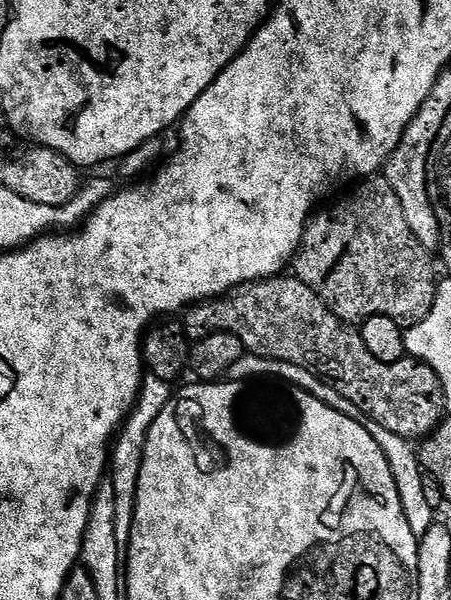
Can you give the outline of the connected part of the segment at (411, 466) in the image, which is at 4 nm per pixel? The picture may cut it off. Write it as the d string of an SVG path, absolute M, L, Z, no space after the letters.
M246 353L235 362L229 369L228 379L232 382L244 382L265 378L261 376L269 376L278 381L285 381L289 385L303 388L305 391L311 392L319 400L323 400L331 408L336 411L343 412L344 415L351 416L357 422L363 424L367 428L367 432L371 433L373 439L382 448L385 457L387 458L388 467L391 468L391 474L395 478L396 488L399 491L399 498L402 501L404 516L407 517L407 524L411 527L411 532L421 537L425 535L430 528L435 524L435 509L428 505L426 497L424 497L423 475L424 471L421 468L420 457L414 448L414 445L401 436L397 436L395 432L390 432L383 425L378 424L367 417L361 408L357 408L351 400L345 396L335 392L333 388L325 384L324 381L317 375L313 374L309 369L295 364L287 364L286 361L275 361L273 358L259 357L257 354Z

